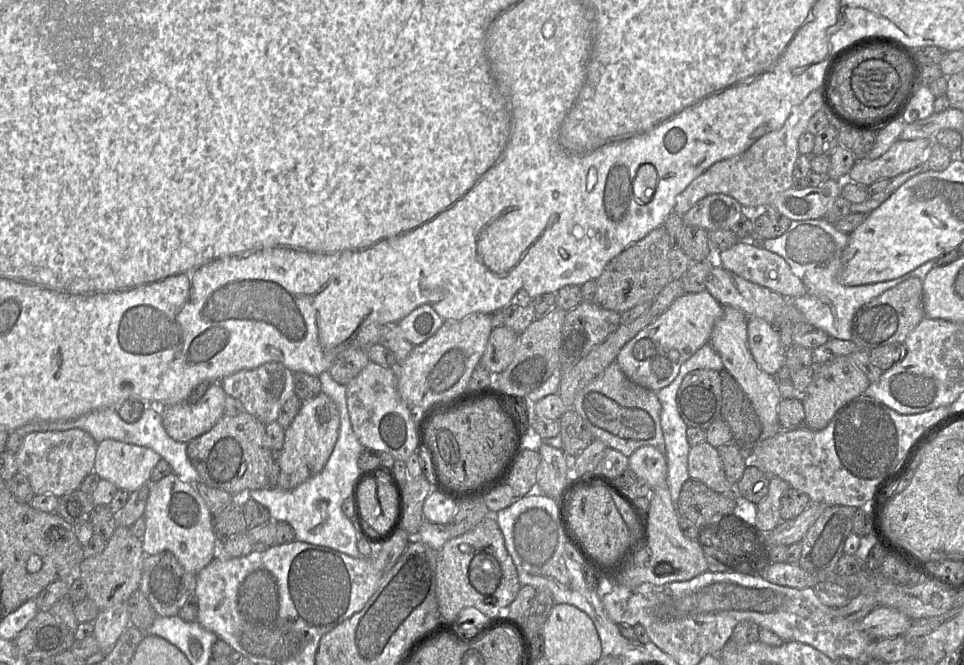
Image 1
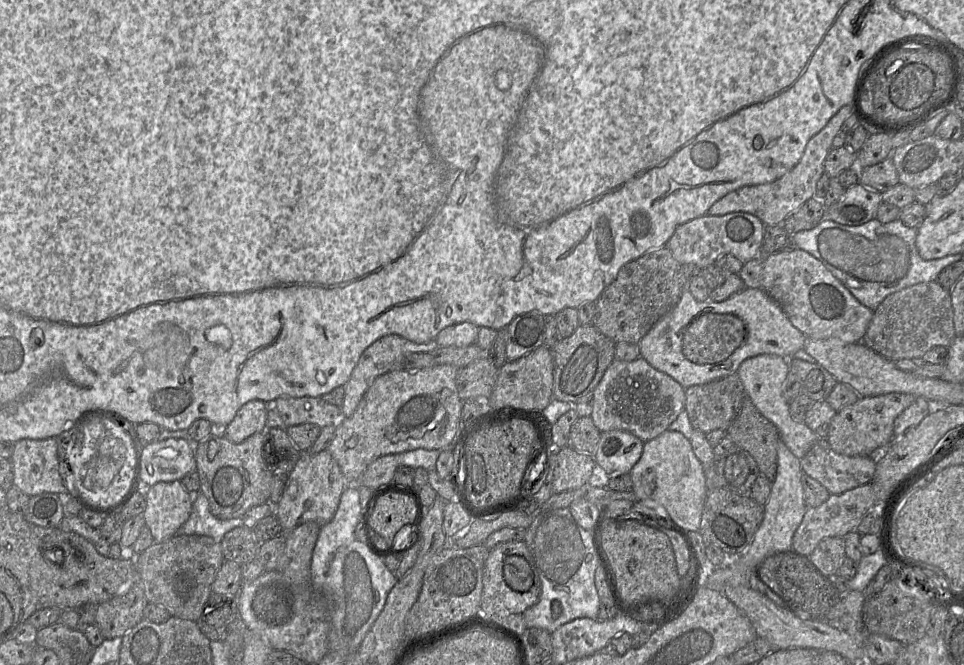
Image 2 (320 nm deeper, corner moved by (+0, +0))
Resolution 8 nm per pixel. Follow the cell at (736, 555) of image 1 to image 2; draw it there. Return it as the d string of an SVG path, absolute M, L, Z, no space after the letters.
M794 550L775 553L757 568L759 579L786 602L794 614L808 620L825 620L831 609L841 600L841 591L814 566L808 557Z

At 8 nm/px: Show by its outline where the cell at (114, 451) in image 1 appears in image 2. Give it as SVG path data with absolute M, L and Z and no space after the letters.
M169 438L141 445L137 484L142 489L158 482L180 481L194 471L194 444L188 438Z

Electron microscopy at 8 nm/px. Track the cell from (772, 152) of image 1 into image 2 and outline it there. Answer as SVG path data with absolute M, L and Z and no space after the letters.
M850 104L840 108L828 123L810 138L799 162L783 176L771 182L747 185L727 193L709 208L707 215L719 216L741 211L757 216L764 225L781 225L791 213L815 197L817 182L824 173L825 159L833 148L833 139L852 113L855 112L851 110Z

